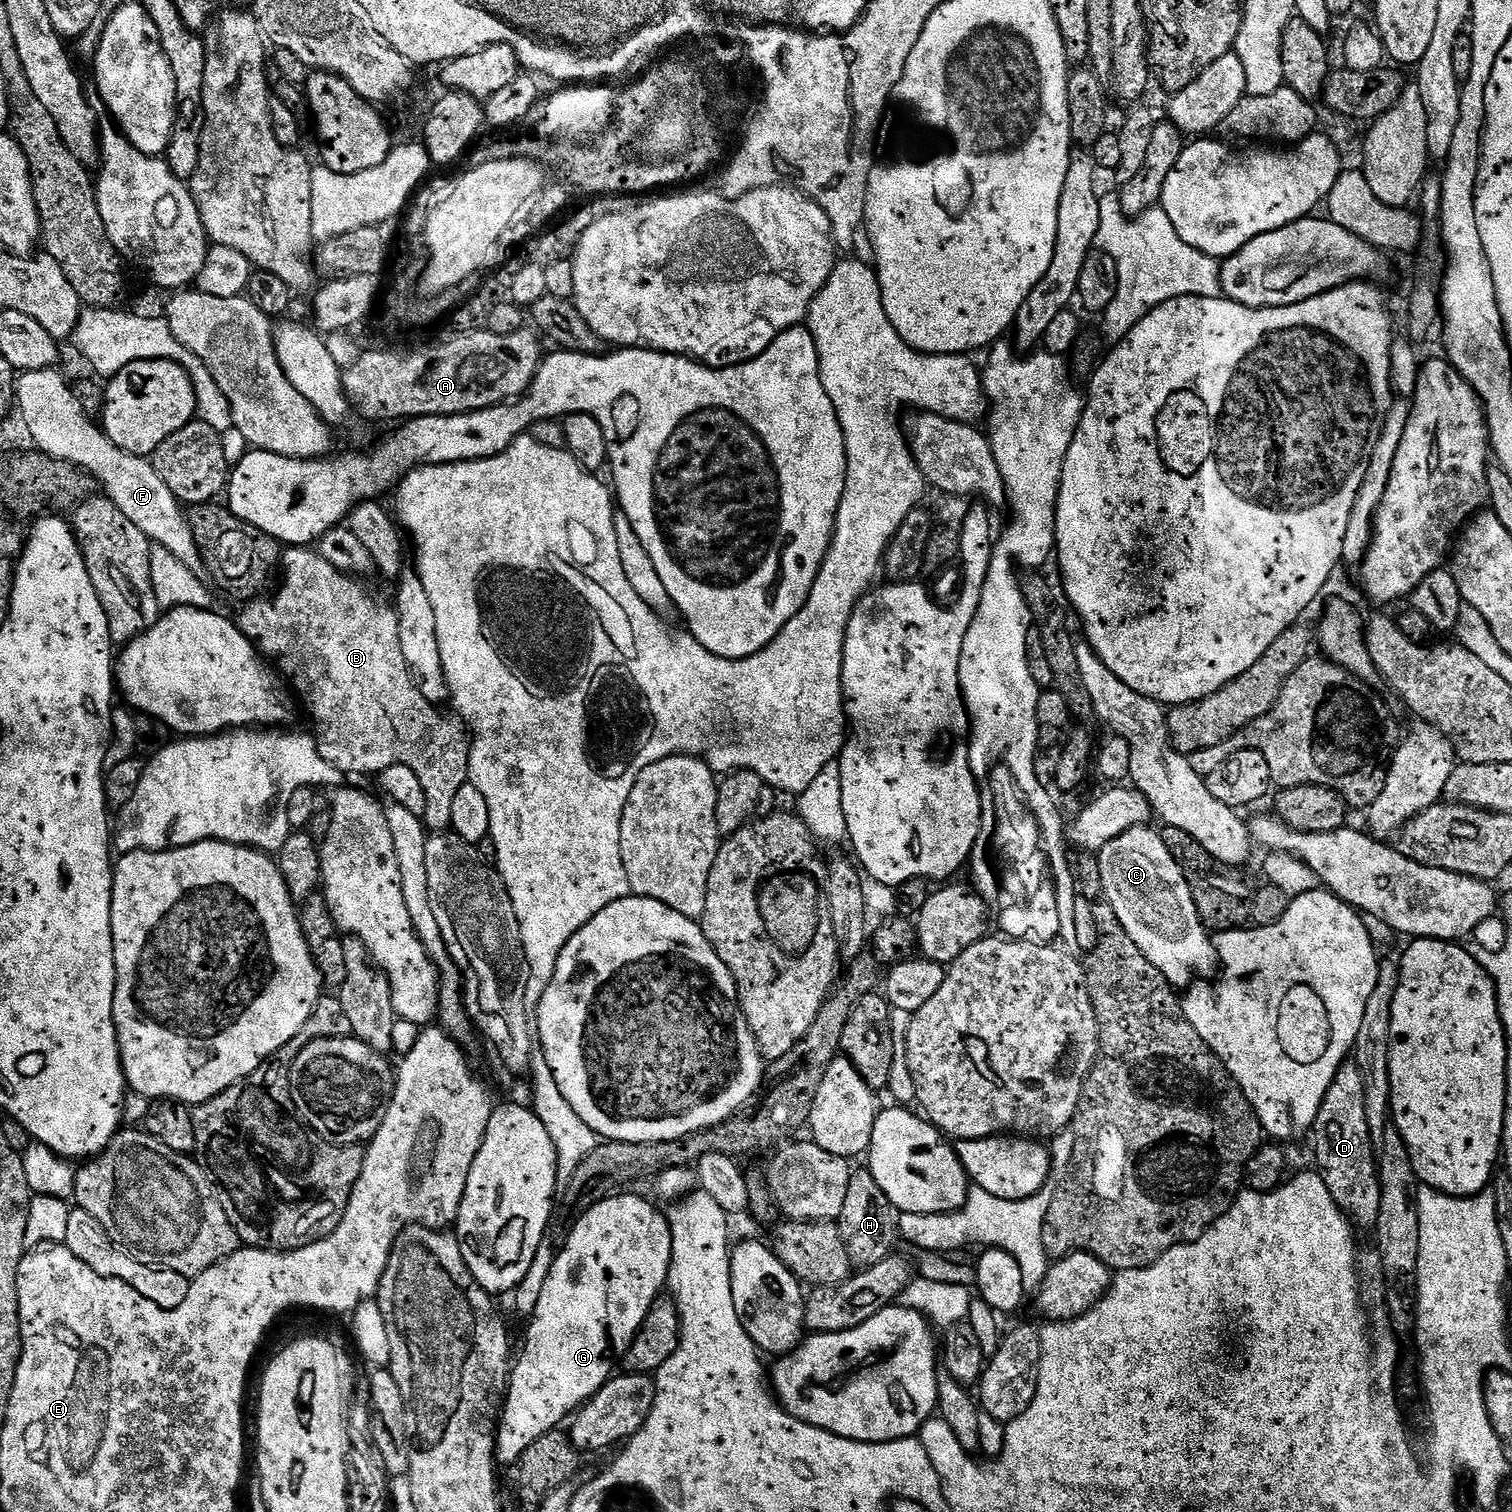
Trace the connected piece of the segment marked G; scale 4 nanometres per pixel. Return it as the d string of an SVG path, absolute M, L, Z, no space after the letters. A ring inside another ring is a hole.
M613 1194L584 1209L582 1218L571 1225L568 1241L556 1253L556 1260L542 1287L537 1309L527 1321L528 1341L520 1361L510 1372L508 1391L498 1417L496 1459L501 1465L515 1465L520 1456L542 1434L559 1429L580 1405L592 1397L614 1375L612 1367L628 1351L643 1326L656 1298L665 1291L672 1265L672 1231L668 1217L640 1196Z

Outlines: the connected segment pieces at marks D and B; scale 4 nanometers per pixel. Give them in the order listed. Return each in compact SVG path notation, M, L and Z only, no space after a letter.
M1346 1062L1334 1074L1334 1082L1330 1090L1326 1090L1326 1098L1322 1098L1322 1106L1318 1110L1318 1118L1312 1124L1310 1133L1312 1144L1316 1147L1316 1164L1322 1182L1326 1182L1326 1190L1330 1190L1330 1198L1342 1209L1345 1216L1357 1229L1375 1229L1378 1222L1378 1206L1382 1206L1380 1193L1380 1173L1376 1170L1377 1149L1370 1138L1370 1126L1366 1122L1366 1090L1362 1086L1362 1072L1355 1062Z
M292 546L283 553L282 573L284 572L284 585L276 592L273 600L257 598L247 601L240 612L238 627L242 635L252 643L253 648L264 657L265 661L271 662L278 669L279 675L290 685L291 691L297 697L304 699L304 704L308 707L308 712L312 715L312 724L316 727L314 739L318 754L330 762L342 774L353 772L356 776L368 776L379 774L387 770L390 766L410 766L414 774L418 774L418 782L422 782L422 790L426 790L426 810L423 814L424 827L429 833L447 832L452 826L452 810L454 807L454 797L458 795L458 790L469 783L468 763L470 762L470 750L472 742L470 739L470 729L459 715L451 714L447 716L437 705L431 704L418 690L418 686L412 681L412 673L406 666L406 658L402 654L402 642L398 639L398 618L396 617L395 607L379 604L366 589L363 588L361 581L357 577L348 575L347 572L338 570L322 558L319 551L313 550L308 546Z

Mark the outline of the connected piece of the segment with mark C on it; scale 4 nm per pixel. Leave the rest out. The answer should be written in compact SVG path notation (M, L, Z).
M1152 826L1126 830L1126 834L1114 838L1114 842L1100 849L1098 859L1104 891L1103 899L1114 910L1126 934L1134 938L1134 946L1138 946L1138 950L1146 954L1149 962L1168 979L1169 984L1184 990L1197 978L1211 977L1208 975L1212 971L1212 975L1217 971L1218 957L1213 937L1209 929L1204 927L1202 918L1194 906L1192 891L1186 882L1184 871L1180 869L1180 863L1170 854L1159 831L1155 832Z

